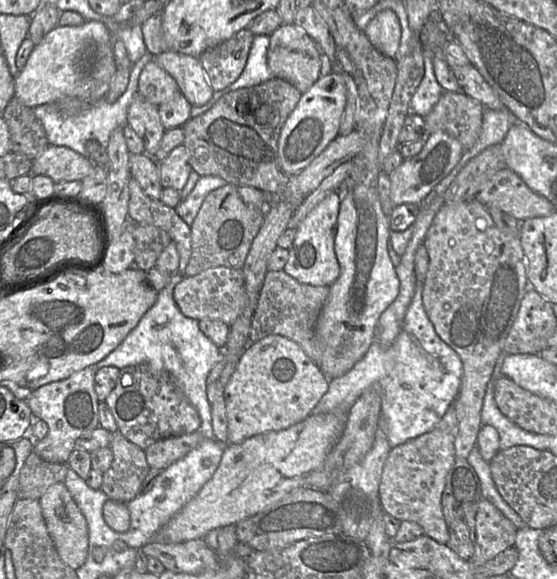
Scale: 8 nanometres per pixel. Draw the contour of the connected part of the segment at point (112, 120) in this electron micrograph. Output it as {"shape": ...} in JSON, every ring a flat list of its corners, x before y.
{"shape":[[146,52,138,61,132,64,127,87,114,102,102,99,91,108,71,116,62,115,54,103,34,107,33,112,44,128,49,145,68,147,85,157,87,157,85,144,88,140,95,140,106,148,112,131,118,127,123,128,127,124,128,108,137,94,139,75,144,66,154,57]]}

